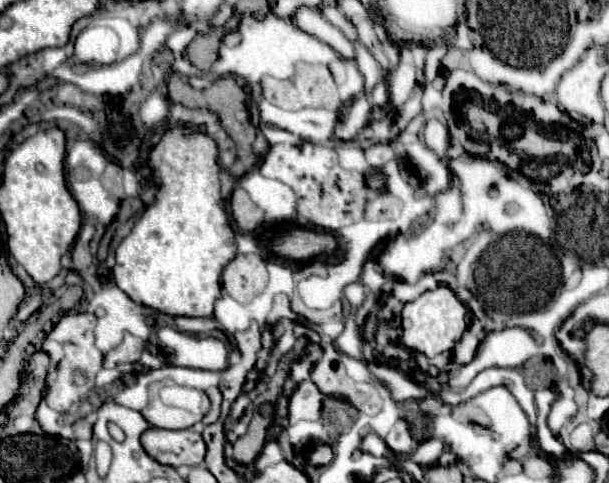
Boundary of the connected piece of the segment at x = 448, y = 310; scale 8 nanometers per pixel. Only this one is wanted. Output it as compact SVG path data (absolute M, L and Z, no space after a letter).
M439 285L433 291L425 291L417 299L403 305L403 343L423 353L425 357L435 357L447 349L453 349L455 343L463 337L467 329L467 307L459 301L457 293L445 285Z

